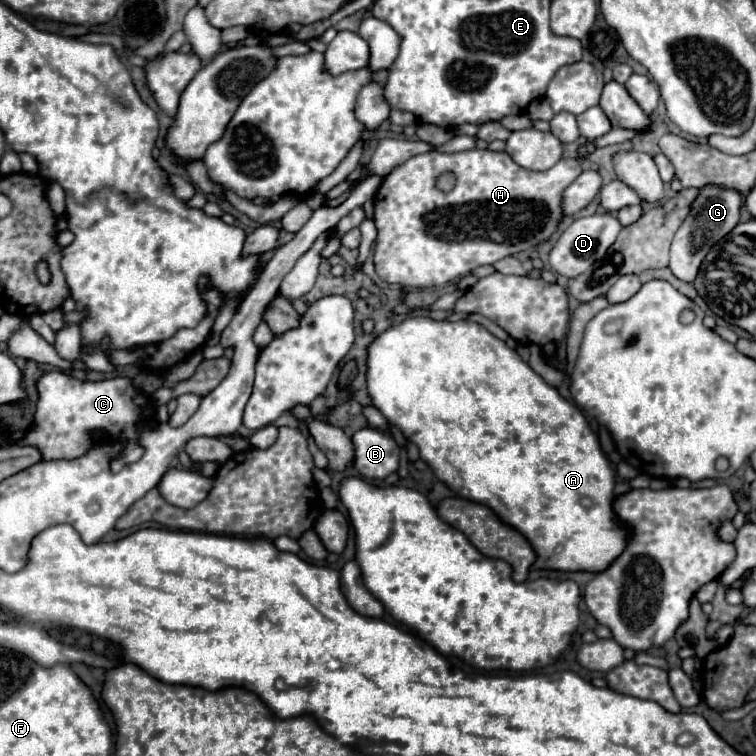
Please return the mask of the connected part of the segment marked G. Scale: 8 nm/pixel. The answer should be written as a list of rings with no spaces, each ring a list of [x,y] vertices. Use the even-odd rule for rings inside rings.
[[[707,185],[701,189],[699,197],[695,199],[695,205],[691,207],[691,213],[675,233],[675,239],[671,245],[669,269],[677,279],[689,281],[689,283],[695,281],[699,265],[703,263],[711,245],[715,245],[715,241],[721,241],[739,223],[739,207],[741,207],[741,197],[735,191],[721,189],[715,185]]]

